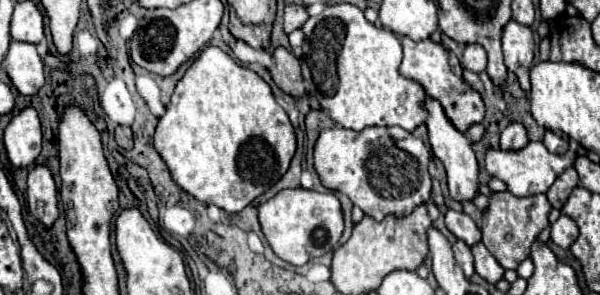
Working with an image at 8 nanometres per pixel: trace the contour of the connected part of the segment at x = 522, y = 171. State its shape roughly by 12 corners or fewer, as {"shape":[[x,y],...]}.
{"shape":[[541,141],[519,151],[489,147],[485,169],[517,197],[545,193],[573,165]]}

